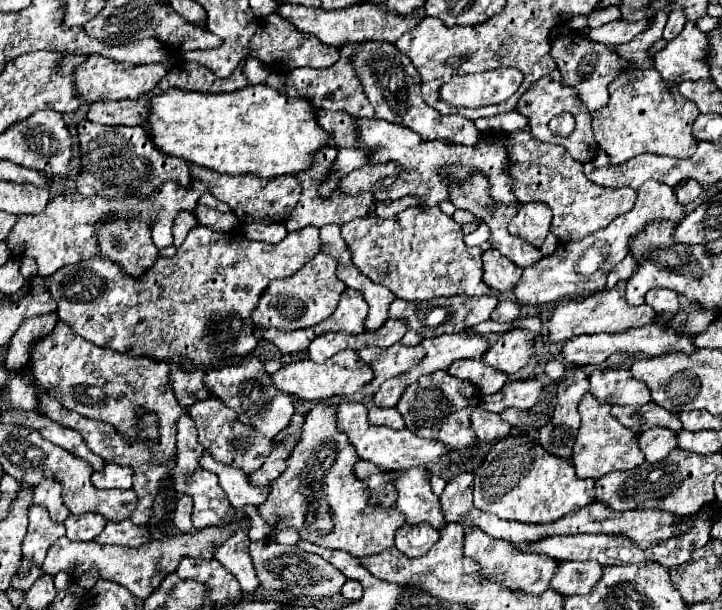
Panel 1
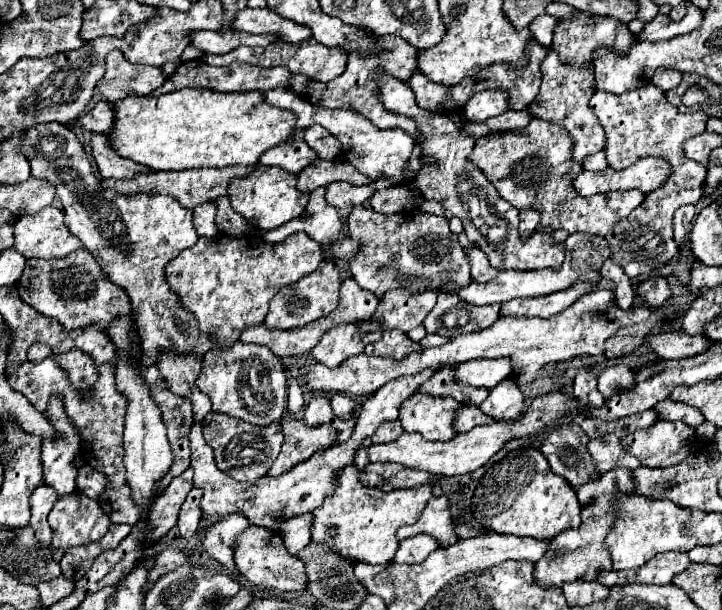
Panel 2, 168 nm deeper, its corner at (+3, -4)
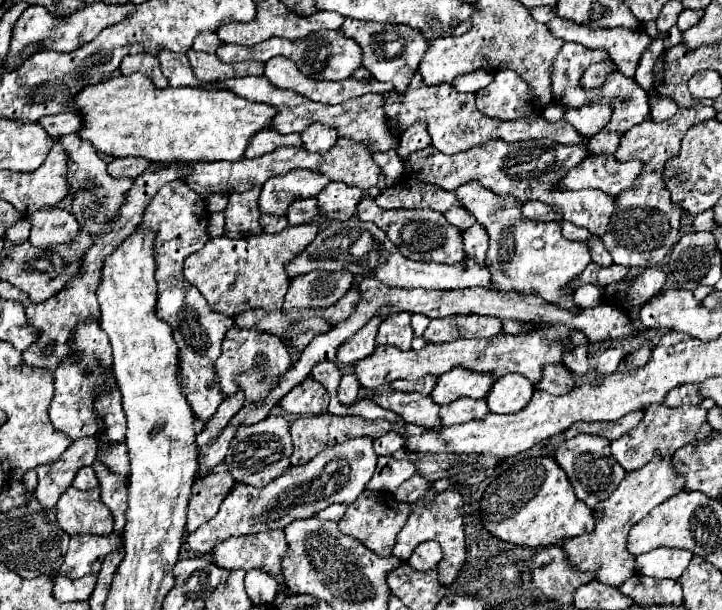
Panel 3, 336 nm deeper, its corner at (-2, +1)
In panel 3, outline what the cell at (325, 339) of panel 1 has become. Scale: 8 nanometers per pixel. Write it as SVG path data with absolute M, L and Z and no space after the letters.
M371 318L369 324L365 328L361 328L355 336L351 336L345 344L341 344L339 352L337 352L337 362L341 364L355 364L357 360L363 360L365 356L373 354L375 346L375 336L377 336L377 328L383 320L381 318Z

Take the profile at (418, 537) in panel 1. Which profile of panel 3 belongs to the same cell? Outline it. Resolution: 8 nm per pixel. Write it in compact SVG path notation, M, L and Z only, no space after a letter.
M423 542L413 550L413 554L409 558L409 566L419 572L427 572L439 564L441 556L443 556L441 546L437 542Z

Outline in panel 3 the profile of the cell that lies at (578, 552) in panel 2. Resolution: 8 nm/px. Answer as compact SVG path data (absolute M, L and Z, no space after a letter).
M657 456L647 466L627 472L627 476L613 492L613 496L593 510L595 530L591 534L561 542L561 548L565 550L569 562L581 572L595 572L597 580L603 584L609 584L613 588L621 586L625 580L629 580L629 576L637 572L635 556L629 554L627 550L627 534L631 526L635 526L641 518L645 518L657 504L681 492L683 486L685 478L681 478L681 474L675 470L673 456Z

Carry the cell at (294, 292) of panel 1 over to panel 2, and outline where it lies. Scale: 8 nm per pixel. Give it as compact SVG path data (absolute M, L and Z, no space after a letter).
M324 259L316 271L308 273L308 277L302 277L300 281L296 281L296 285L288 285L280 289L280 293L272 297L264 325L268 329L292 329L292 327L304 327L316 319L328 317L338 307L338 289L340 289L338 265L332 259Z

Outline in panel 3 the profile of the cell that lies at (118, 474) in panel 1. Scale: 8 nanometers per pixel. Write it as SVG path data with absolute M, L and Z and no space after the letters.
M91 466L81 468L81 472L77 472L77 476L73 478L73 486L81 488L81 490L93 490L93 488L97 488L99 482L97 482L95 470Z

